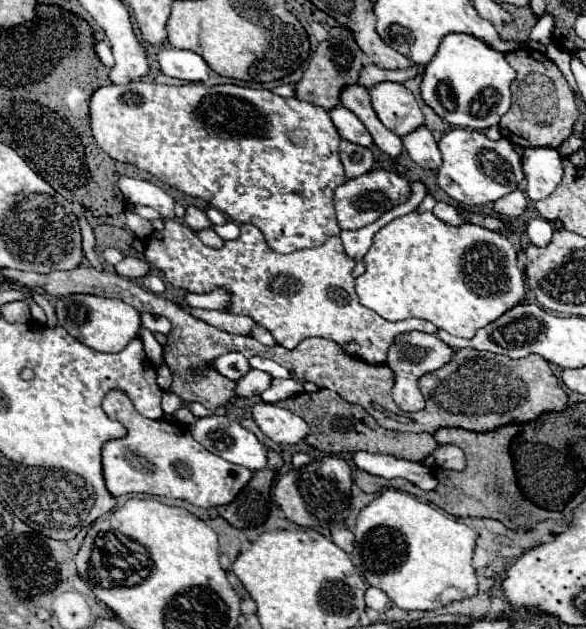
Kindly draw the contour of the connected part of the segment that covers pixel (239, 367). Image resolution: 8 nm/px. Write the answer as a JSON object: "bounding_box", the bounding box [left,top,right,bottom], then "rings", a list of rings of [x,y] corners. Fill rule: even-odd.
{"bounding_box":[209,352,249,380],"rings":[[[227,352],[227,354],[211,360],[209,366],[229,380],[239,380],[241,376],[245,376],[249,372],[247,358],[243,354],[237,354],[237,352]]]}

